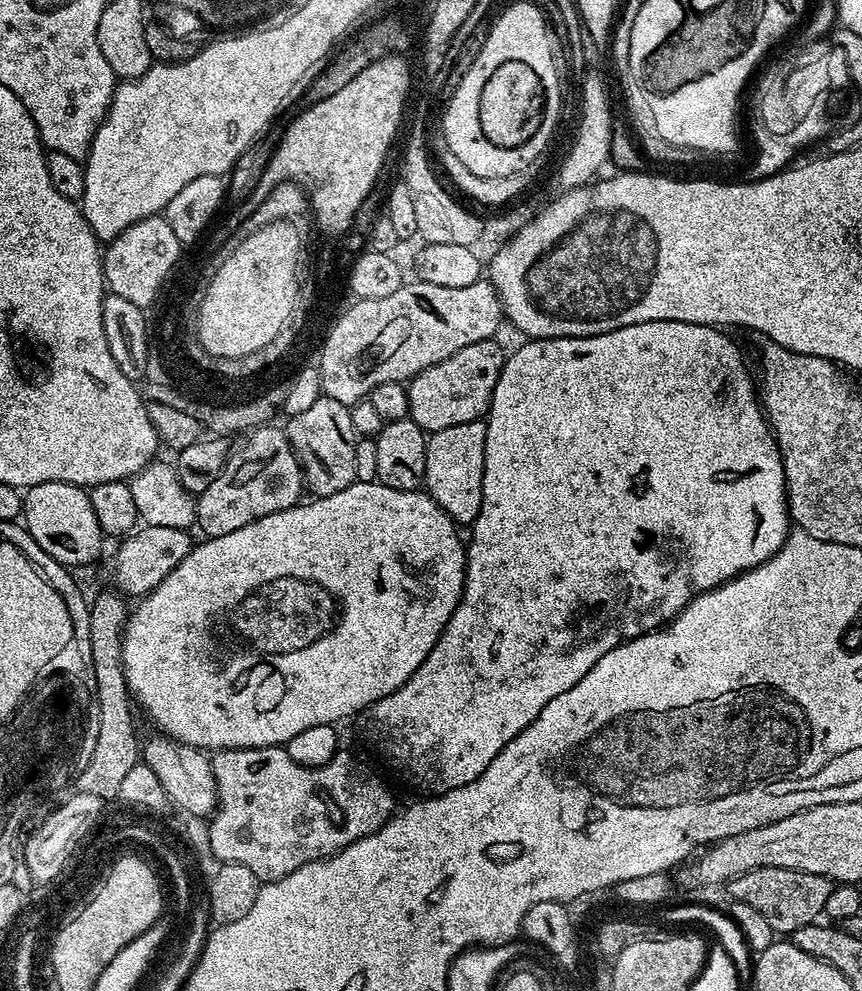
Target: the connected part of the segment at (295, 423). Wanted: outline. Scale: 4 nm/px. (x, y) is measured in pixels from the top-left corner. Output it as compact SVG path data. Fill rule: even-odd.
M322 394L309 409L285 421L285 436L304 469L305 485L315 497L336 494L357 481L357 439L351 416L347 405Z

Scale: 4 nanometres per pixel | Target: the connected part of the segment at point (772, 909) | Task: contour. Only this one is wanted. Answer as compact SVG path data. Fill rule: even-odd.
M755 868L728 881L726 891L738 903L753 908L757 917L770 922L773 933L791 934L813 923L823 913L833 887L833 881L818 874L806 874L793 868Z

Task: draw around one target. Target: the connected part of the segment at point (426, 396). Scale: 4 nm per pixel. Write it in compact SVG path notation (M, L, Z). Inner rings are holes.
M490 339L462 346L462 350L450 354L450 358L413 376L407 385L410 419L419 428L423 428L425 433L431 434L446 430L446 426L458 426L462 422L474 422L487 417L488 407L492 405L494 386L504 369L506 359L506 352L496 343L495 339Z

